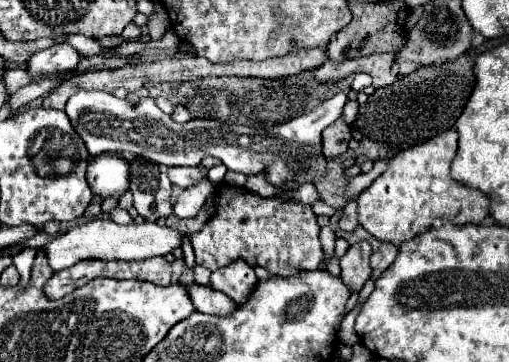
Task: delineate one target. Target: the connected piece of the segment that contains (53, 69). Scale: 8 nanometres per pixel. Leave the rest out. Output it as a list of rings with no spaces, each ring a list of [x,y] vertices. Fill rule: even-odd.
[[[60,43],[44,51],[36,51],[28,59],[26,71],[30,75],[58,75],[58,73],[74,71],[78,61],[80,61],[78,51],[68,43]]]

